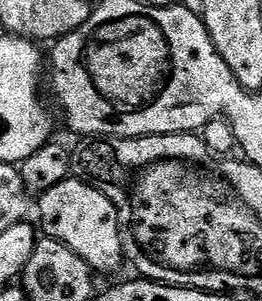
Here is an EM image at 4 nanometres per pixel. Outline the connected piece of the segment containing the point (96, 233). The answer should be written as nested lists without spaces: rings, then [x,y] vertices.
[[[68,178],[38,197],[39,224],[44,237],[73,250],[96,273],[115,272],[125,260],[125,236],[119,233],[121,212],[101,190],[78,178]]]

